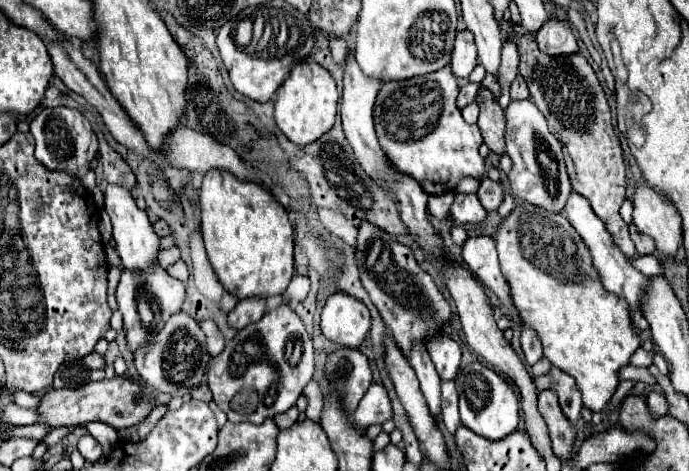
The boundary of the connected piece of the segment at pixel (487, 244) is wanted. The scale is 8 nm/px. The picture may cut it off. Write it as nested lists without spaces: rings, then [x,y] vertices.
[[[469,236],[463,244],[463,260],[469,270],[501,300],[501,306],[509,312],[513,326],[519,326],[519,312],[515,312],[515,304],[511,304],[511,294],[507,288],[507,278],[499,270],[497,248],[491,236]]]

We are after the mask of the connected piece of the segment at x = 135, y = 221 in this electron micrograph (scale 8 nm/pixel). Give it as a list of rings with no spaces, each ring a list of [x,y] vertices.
[[[107,184],[103,194],[105,194],[105,210],[107,210],[111,224],[113,224],[113,238],[115,238],[115,244],[117,244],[117,252],[123,260],[123,266],[127,270],[143,270],[149,264],[157,262],[157,254],[161,250],[159,248],[159,236],[153,232],[147,214],[137,208],[131,192],[123,186]]]

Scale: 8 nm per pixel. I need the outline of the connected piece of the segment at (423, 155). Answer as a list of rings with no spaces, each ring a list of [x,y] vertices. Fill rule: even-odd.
[[[441,68],[427,76],[411,80],[383,82],[375,102],[375,134],[381,148],[395,164],[413,176],[427,194],[445,194],[455,190],[463,176],[481,178],[485,160],[479,154],[483,136],[477,124],[467,124],[455,106],[457,80],[451,68]],[[423,128],[433,128],[423,136]]]

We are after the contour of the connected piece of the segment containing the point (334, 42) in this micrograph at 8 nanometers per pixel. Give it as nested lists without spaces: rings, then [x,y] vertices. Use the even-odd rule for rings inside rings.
[[[335,36],[335,38],[329,38],[329,48],[331,48],[331,52],[333,52],[333,58],[335,58],[335,62],[337,62],[339,66],[345,66],[347,42],[349,42],[349,38],[339,38],[339,36]]]

